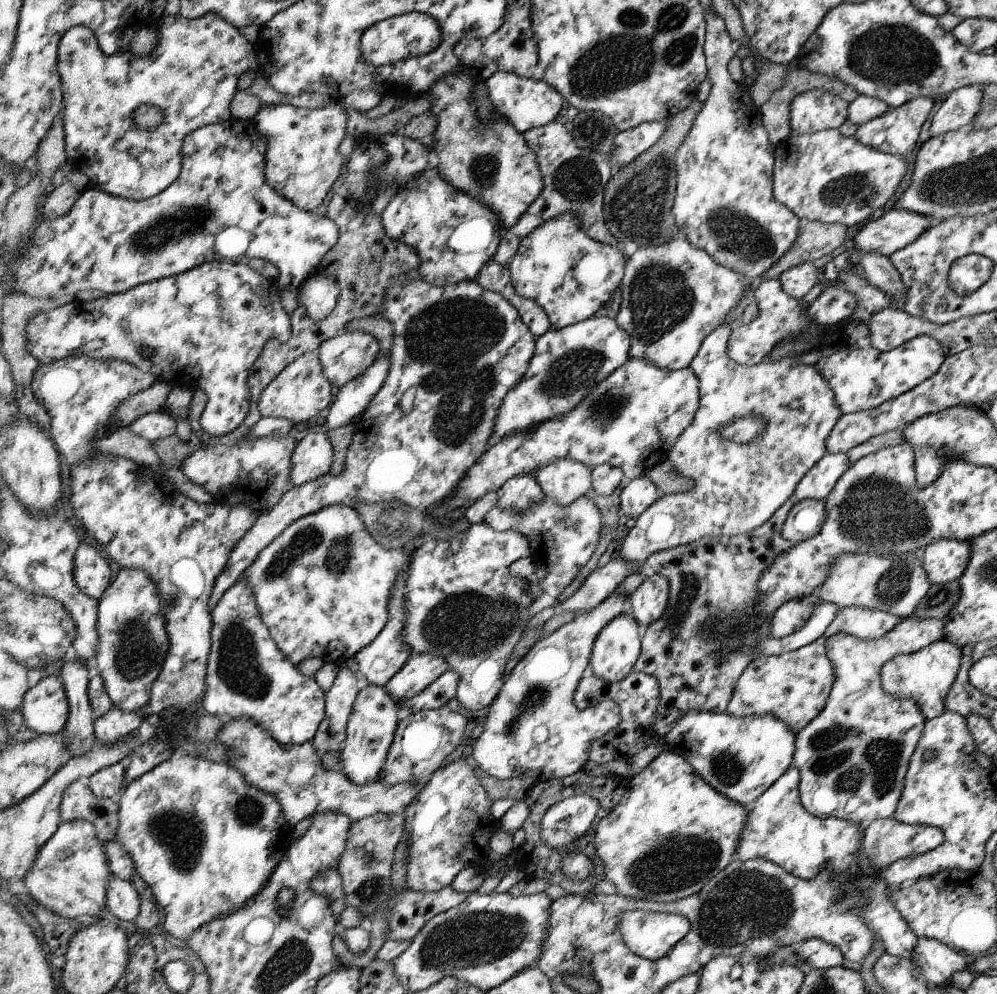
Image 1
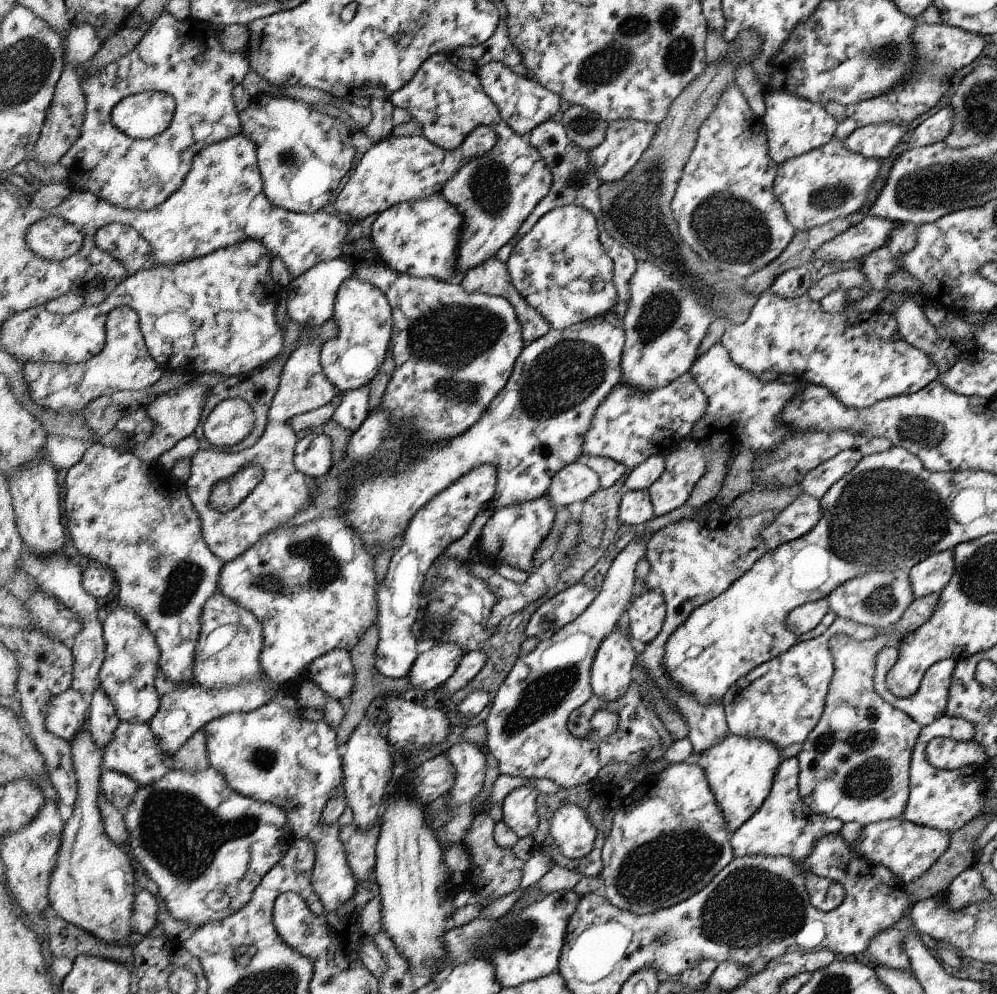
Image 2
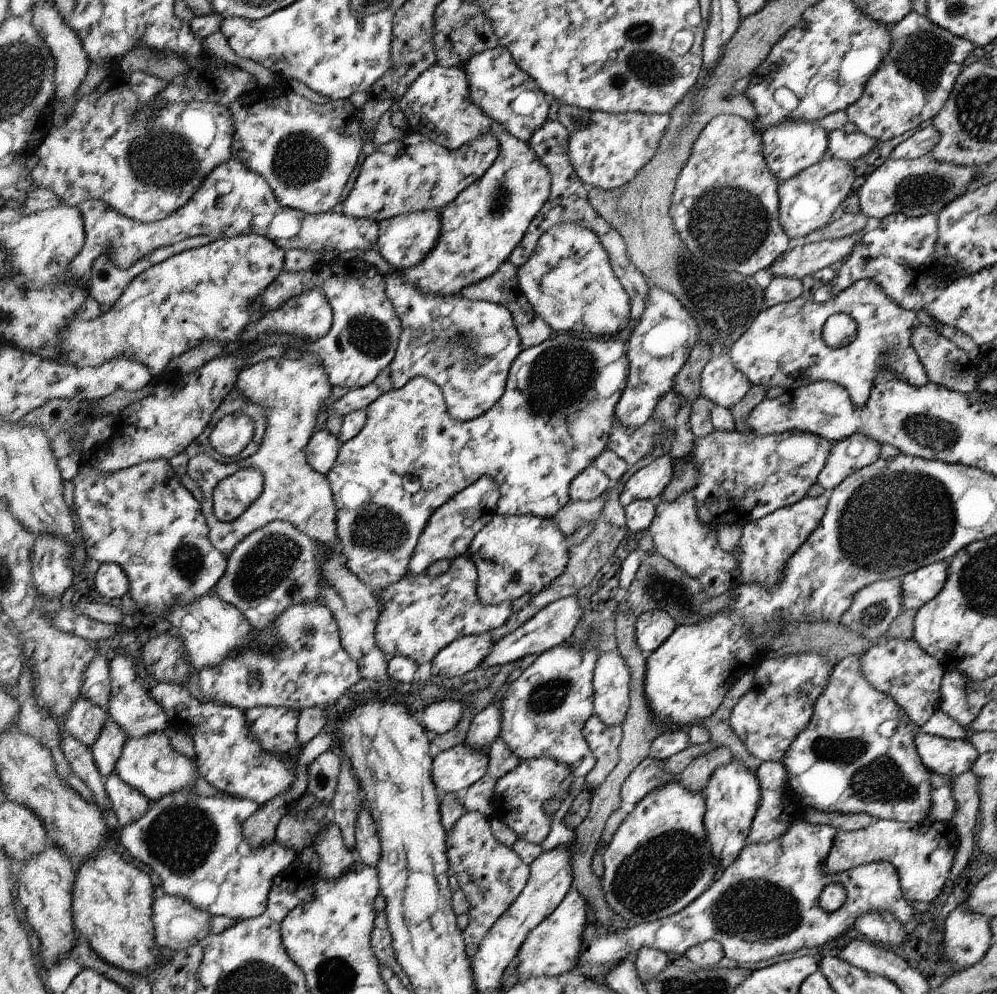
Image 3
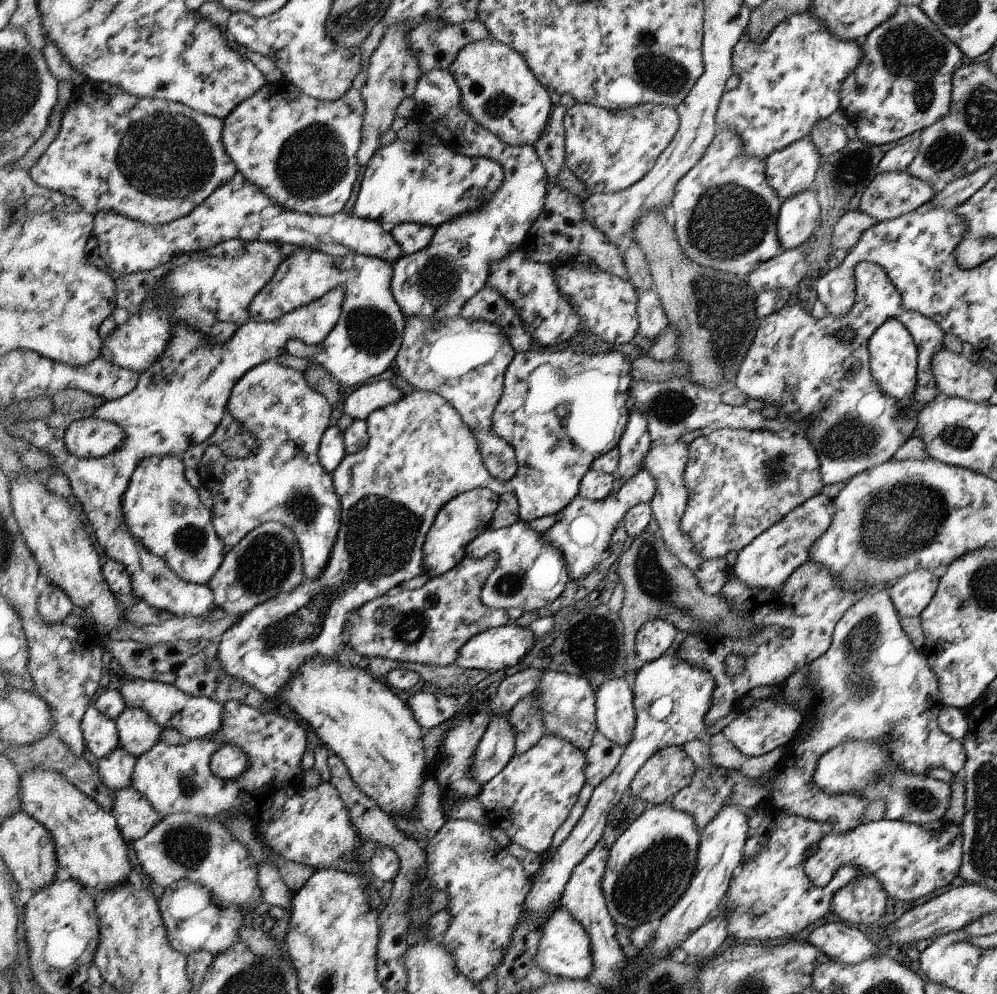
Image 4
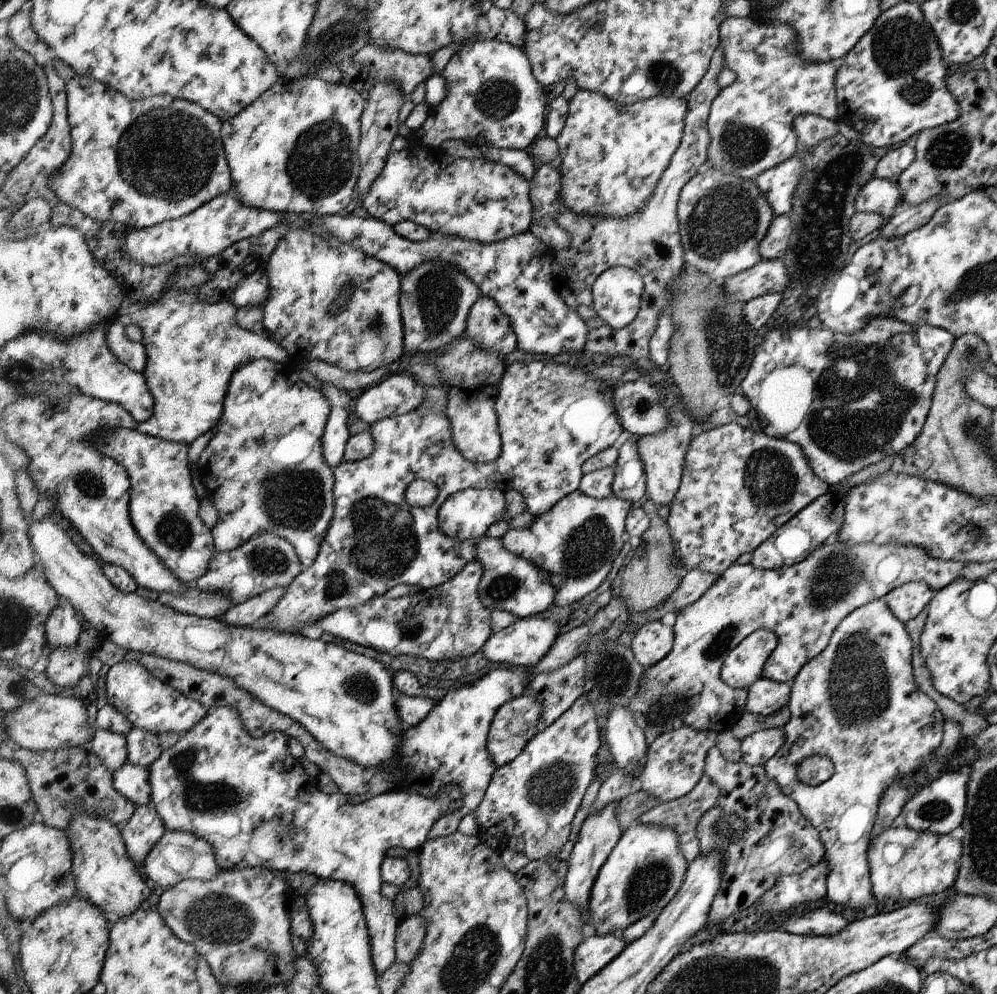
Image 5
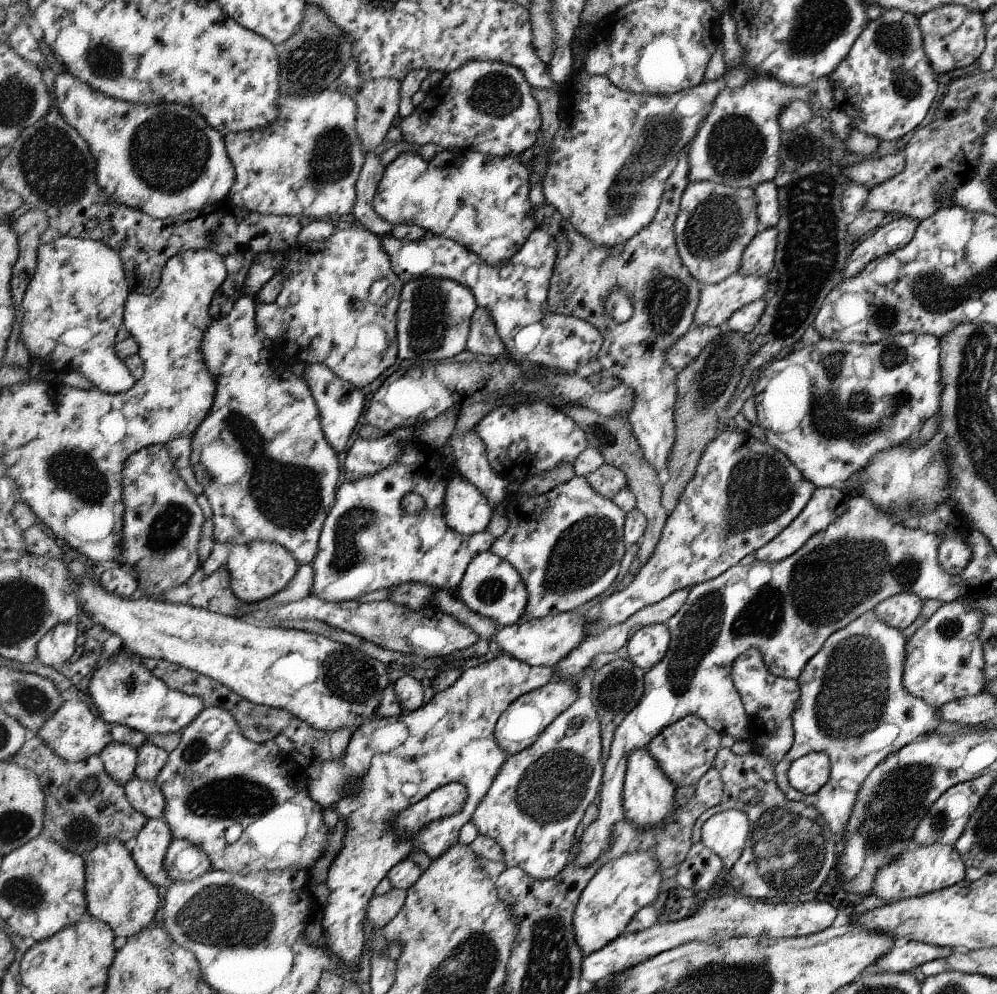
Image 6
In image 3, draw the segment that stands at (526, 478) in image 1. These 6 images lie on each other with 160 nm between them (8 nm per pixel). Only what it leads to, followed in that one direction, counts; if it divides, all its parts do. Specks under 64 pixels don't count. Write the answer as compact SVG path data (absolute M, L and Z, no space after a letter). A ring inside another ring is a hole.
M496 514L485 528L473 538L468 558L477 563L480 575L479 598L486 605L516 600L524 594L537 595L555 578L558 578L568 564L568 538L553 518L540 518L534 514Z

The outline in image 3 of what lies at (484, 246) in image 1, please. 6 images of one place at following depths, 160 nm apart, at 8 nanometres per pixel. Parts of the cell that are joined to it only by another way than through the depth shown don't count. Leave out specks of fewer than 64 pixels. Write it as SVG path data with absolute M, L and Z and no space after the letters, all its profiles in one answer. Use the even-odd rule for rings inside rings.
M436 209L392 217L390 220L380 222L380 236L376 250L395 266L396 270L410 269L421 264L422 260L436 248L440 232L441 215Z

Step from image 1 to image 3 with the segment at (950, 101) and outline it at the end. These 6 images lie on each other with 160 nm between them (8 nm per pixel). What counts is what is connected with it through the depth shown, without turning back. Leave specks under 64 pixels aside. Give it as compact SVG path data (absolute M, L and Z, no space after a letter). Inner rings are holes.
M932 124L922 126L914 135L898 144L889 155L890 159L912 160L928 155L941 140L941 134Z

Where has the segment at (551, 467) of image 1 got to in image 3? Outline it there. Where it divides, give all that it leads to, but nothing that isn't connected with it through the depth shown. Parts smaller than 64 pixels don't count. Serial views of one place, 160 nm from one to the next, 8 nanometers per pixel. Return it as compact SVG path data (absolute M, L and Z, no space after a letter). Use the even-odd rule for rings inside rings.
M593 464L574 477L569 486L569 495L573 501L590 502L610 488L612 482L605 471L598 470Z

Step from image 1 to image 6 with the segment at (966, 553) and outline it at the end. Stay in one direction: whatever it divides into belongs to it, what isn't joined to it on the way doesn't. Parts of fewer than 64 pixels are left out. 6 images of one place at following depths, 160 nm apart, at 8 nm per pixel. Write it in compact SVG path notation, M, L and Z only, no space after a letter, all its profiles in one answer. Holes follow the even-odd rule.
M898 593L873 609L882 622L905 632L921 614L924 601L914 593Z

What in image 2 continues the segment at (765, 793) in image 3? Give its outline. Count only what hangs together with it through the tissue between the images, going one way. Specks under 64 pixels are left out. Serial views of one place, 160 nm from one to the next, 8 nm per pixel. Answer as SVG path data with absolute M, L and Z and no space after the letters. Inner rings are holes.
M790 757L782 760L776 776L773 778L772 792L766 797L764 804L740 829L735 830L732 834L732 847L735 857L743 857L757 854L772 856L785 856L792 858L794 863L799 864L803 861L810 851L816 848L816 844L822 837L830 836L832 833L840 833L844 823L840 819L828 819L815 812L801 797L800 791L800 763L797 757Z

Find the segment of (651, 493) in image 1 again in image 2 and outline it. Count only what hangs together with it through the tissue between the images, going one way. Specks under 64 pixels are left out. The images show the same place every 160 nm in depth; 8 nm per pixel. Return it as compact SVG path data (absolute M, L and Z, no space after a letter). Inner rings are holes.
M648 490L627 491L622 495L619 506L619 520L628 526L640 526L654 518Z

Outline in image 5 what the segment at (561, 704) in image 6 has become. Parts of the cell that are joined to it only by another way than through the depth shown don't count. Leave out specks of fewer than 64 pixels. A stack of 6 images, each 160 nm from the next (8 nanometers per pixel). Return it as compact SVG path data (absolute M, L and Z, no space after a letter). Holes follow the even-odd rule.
M524 692L521 696L505 702L497 710L488 736L489 753L492 755L496 767L501 767L515 759L524 750L528 741L540 731L539 725L543 720L542 708L543 704L534 695Z

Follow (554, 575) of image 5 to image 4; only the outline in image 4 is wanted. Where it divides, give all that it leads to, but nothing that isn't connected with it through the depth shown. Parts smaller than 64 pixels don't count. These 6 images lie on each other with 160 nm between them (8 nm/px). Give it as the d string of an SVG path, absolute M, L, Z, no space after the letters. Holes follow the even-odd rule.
M642 469L605 499L591 501L578 494L573 498L572 504L557 513L558 521L542 533L542 539L562 551L570 580L584 578L605 560L608 550L612 548L613 534L616 533L617 526L623 522L625 514L637 504L652 501L656 490L656 478L646 469Z

